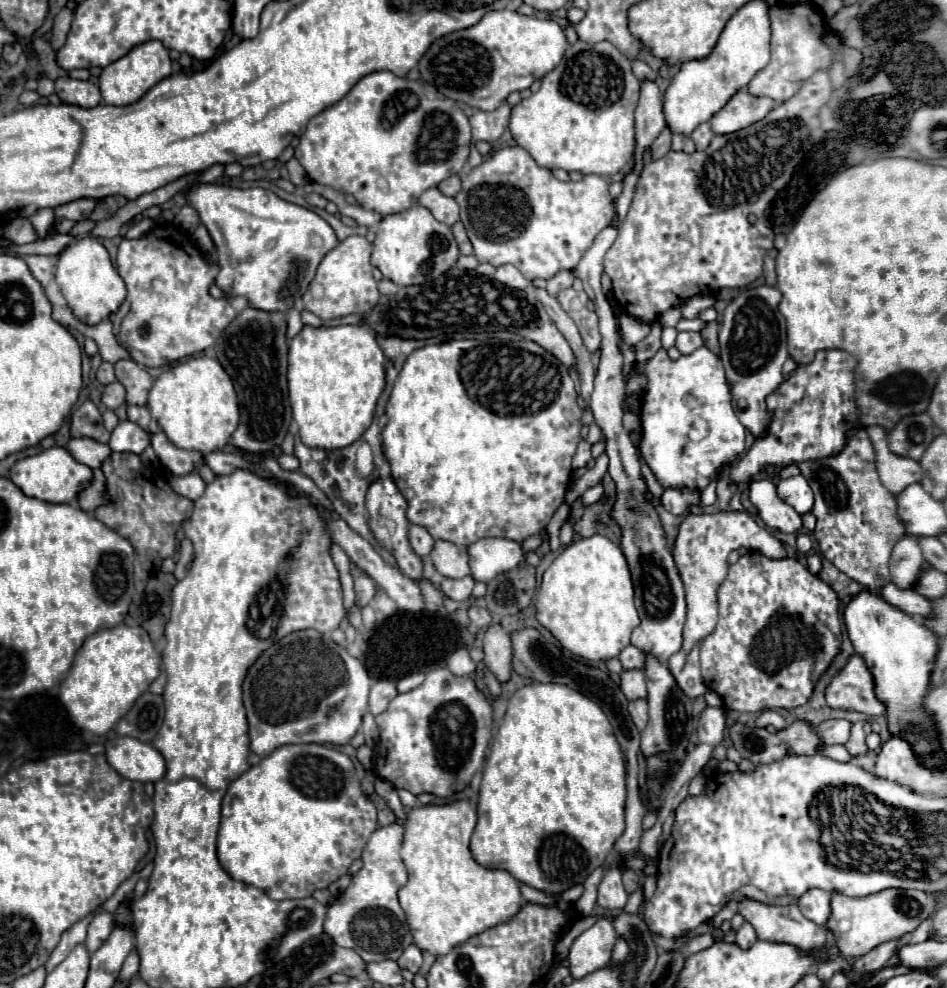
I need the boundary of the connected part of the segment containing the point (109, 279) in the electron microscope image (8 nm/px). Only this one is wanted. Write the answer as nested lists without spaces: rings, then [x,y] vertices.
[[[92,235],[76,239],[60,253],[56,263],[56,283],[60,285],[60,291],[74,315],[88,325],[96,325],[116,313],[126,297],[124,281],[114,269],[106,247]]]

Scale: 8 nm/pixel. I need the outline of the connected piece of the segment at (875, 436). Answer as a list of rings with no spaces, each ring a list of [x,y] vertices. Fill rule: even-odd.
[[[880,425],[868,427],[868,437],[876,449],[876,469],[880,481],[888,491],[898,495],[908,483],[916,483],[922,479],[922,467],[918,461],[900,457],[888,449],[888,433]]]

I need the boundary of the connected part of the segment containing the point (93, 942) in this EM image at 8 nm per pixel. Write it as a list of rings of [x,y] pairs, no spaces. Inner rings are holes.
[[[98,911],[94,915],[94,919],[88,925],[88,937],[86,937],[86,947],[90,953],[94,953],[110,935],[110,931],[114,929],[114,915],[106,913],[106,911]]]

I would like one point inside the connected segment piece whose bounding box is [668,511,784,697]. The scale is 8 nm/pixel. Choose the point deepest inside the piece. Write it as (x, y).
(704, 542)

